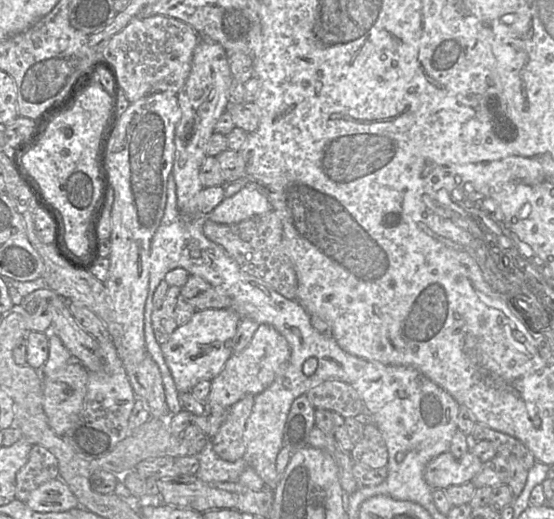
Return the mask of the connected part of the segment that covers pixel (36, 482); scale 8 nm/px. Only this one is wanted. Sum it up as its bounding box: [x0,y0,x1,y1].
[16,445,58,503]

